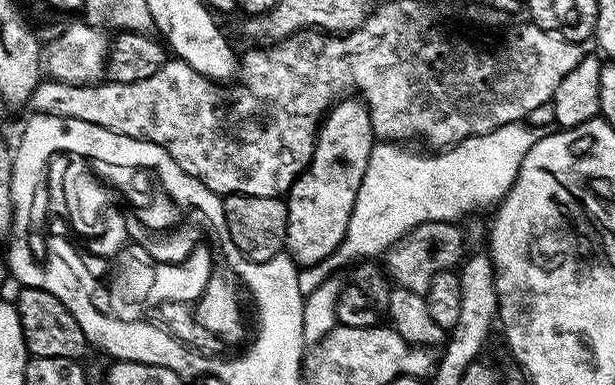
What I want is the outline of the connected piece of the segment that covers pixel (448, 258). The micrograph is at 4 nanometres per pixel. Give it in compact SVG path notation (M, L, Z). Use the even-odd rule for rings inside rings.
M452 221L442 223L423 223L418 225L413 231L407 231L402 239L399 239L392 247L389 247L382 256L383 266L390 276L393 284L410 289L414 293L425 296L428 294L430 281L439 271L446 271L455 268L457 264L465 258L464 251L464 231Z

